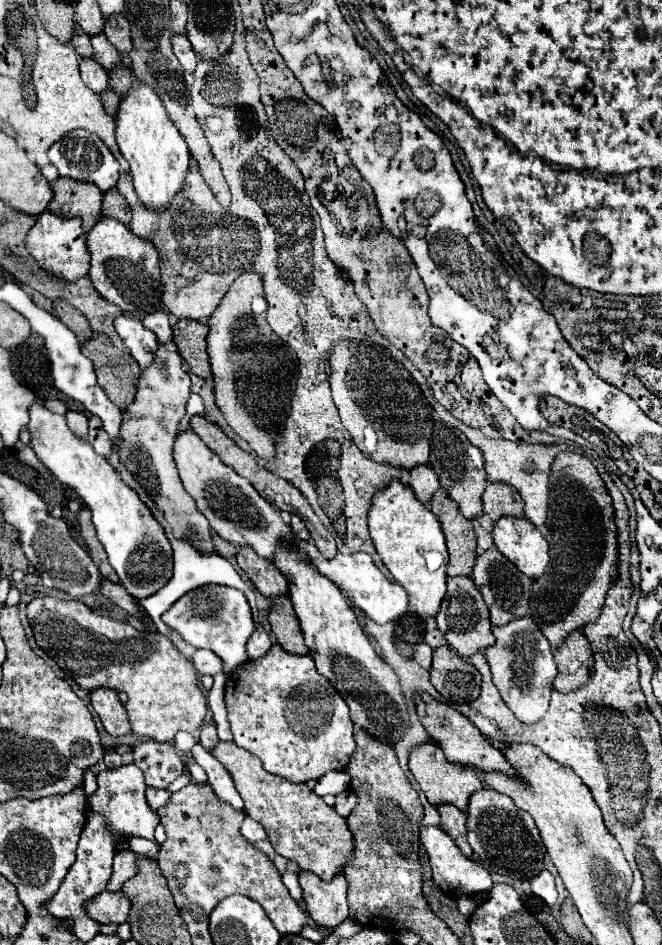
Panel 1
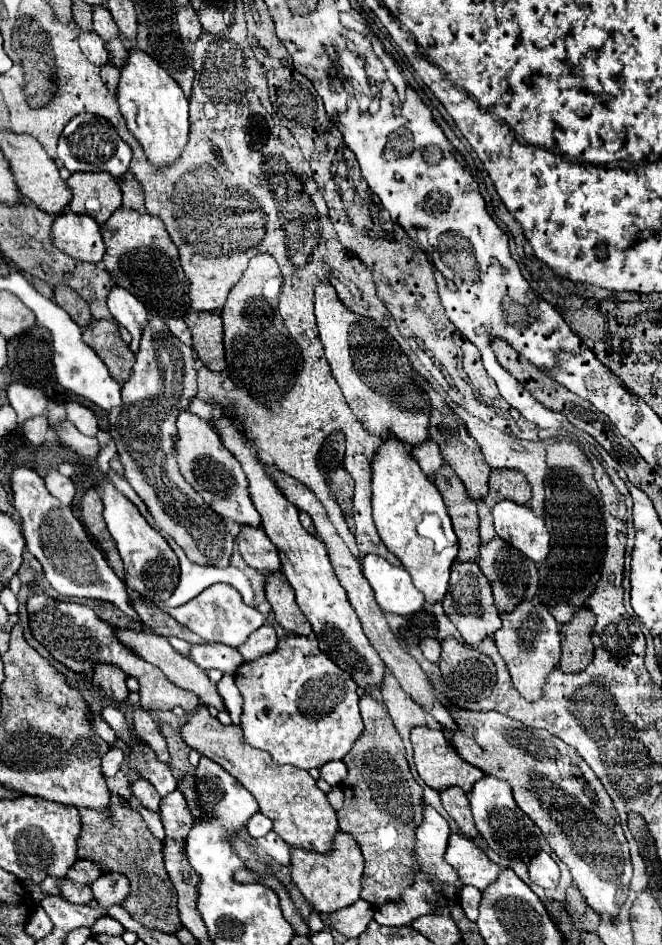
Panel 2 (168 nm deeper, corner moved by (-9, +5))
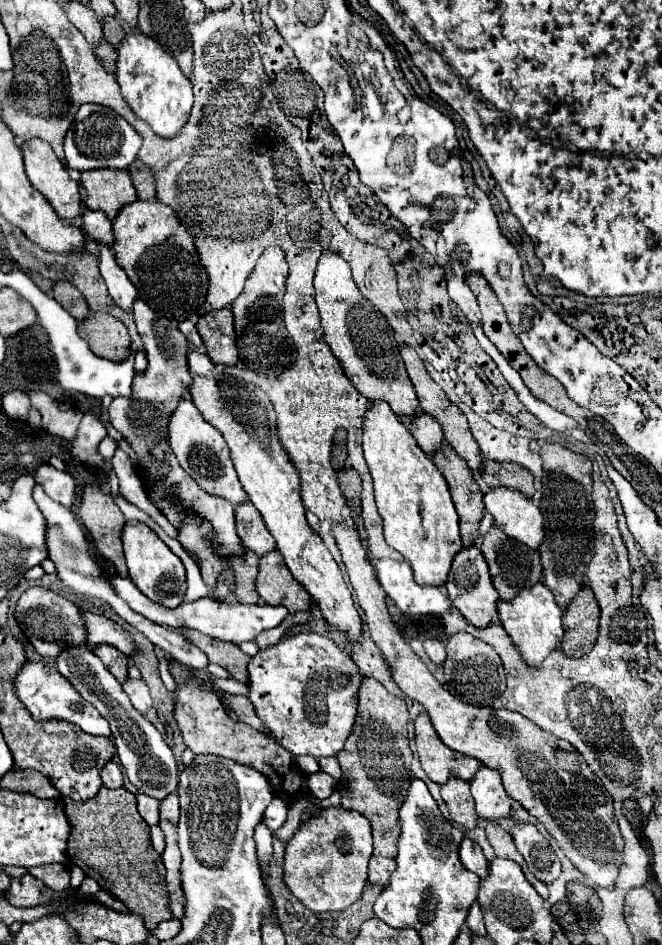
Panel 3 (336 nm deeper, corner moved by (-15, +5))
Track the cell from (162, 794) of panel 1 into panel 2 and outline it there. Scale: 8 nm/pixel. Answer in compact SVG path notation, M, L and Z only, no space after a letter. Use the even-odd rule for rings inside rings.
M135 780L135 784L131 786L133 790L133 796L149 810L157 812L159 810L159 802L161 802L161 796L157 794L157 790L147 782L147 780Z

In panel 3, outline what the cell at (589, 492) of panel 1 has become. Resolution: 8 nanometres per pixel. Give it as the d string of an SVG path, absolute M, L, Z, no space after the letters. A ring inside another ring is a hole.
M545 444L543 458L543 500L545 542L541 546L543 584L553 592L555 602L565 610L585 586L587 562L593 558L593 500L591 500L591 460L567 450L561 444Z

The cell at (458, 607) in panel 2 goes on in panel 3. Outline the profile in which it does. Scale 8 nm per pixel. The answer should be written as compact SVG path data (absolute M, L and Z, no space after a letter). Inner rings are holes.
M477 546L463 548L463 550L455 556L445 588L447 588L447 592L449 592L451 604L453 604L453 606L459 610L459 614L461 614L469 624L473 624L475 628L487 628L487 626L495 620L499 596L497 596L497 590L495 590L493 584L491 584L487 562L485 562L485 558L483 558L483 554L481 554L481 550L479 550Z

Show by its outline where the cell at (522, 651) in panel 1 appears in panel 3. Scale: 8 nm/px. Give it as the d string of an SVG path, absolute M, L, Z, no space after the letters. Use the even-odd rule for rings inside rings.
M541 582L535 584L535 588L523 590L523 594L519 594L519 598L511 602L499 602L497 610L499 610L501 626L513 640L517 652L521 654L521 660L527 666L537 668L553 650L559 648L563 638L563 628L561 628L563 610L555 604L551 590L547 590L547 586L543 586Z

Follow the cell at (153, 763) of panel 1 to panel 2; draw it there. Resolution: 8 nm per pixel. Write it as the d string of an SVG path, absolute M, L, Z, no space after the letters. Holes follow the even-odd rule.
M129 692L125 704L127 704L127 708L133 714L133 726L135 726L137 738L141 738L145 744L149 744L155 750L155 754L157 754L157 758L161 762L171 764L171 756L167 752L167 744L165 744L157 724L153 722L151 712L145 710L143 706L139 706L139 692Z

